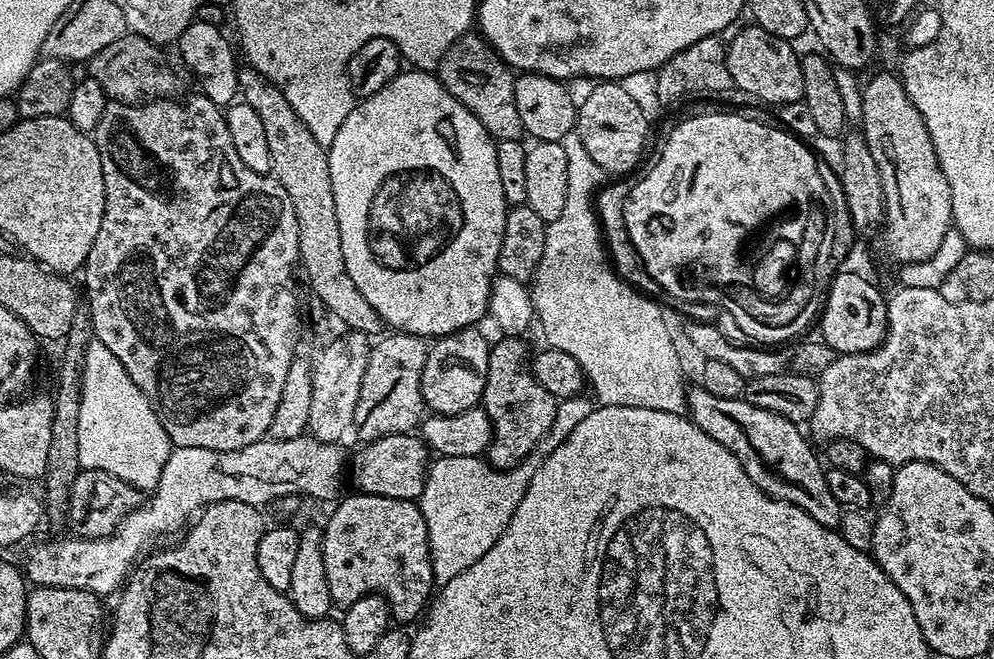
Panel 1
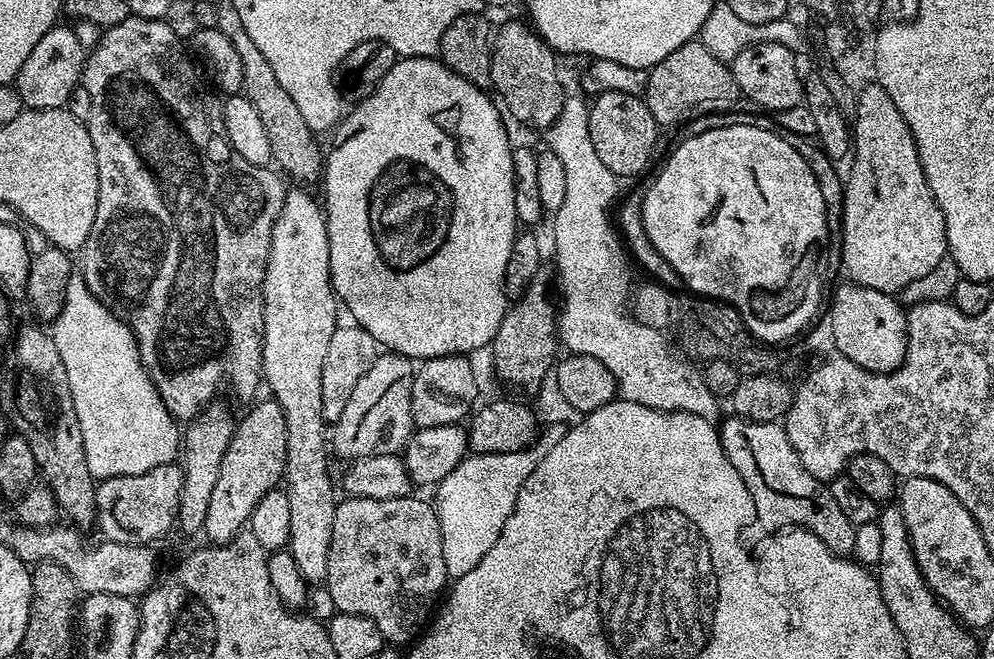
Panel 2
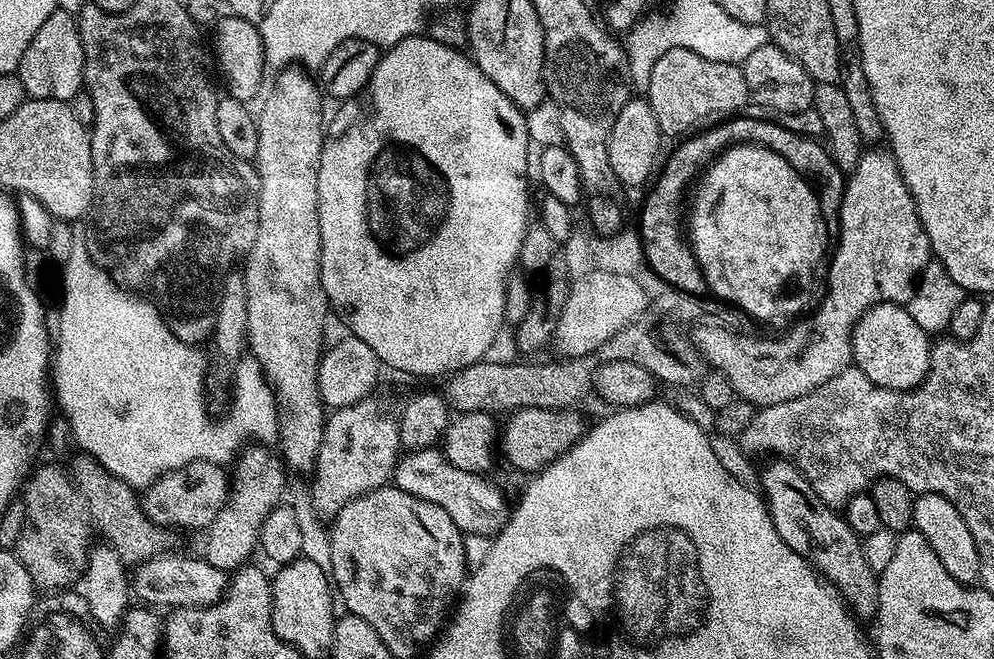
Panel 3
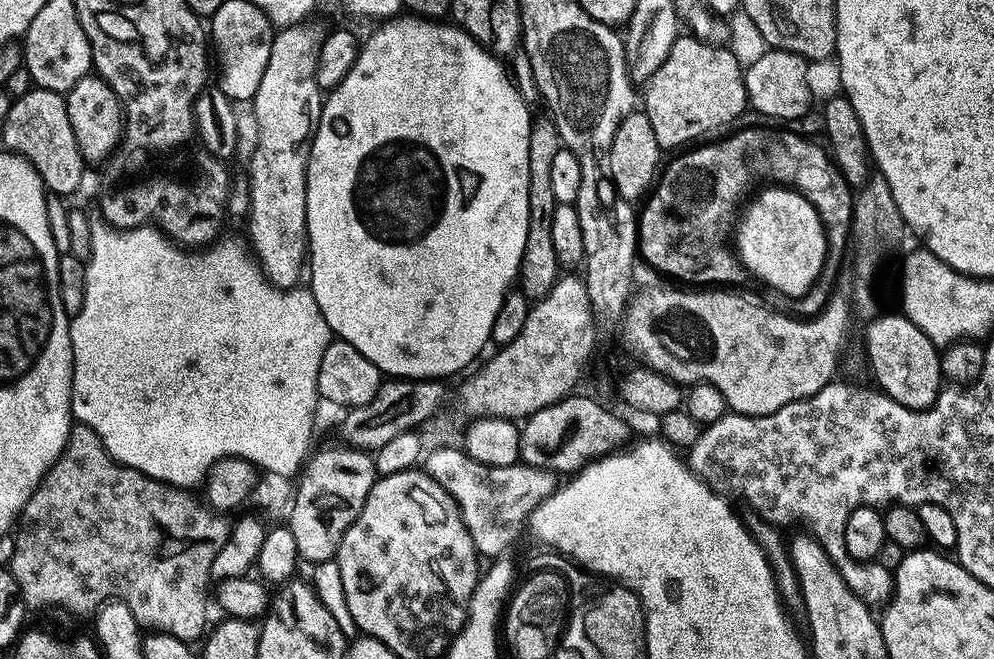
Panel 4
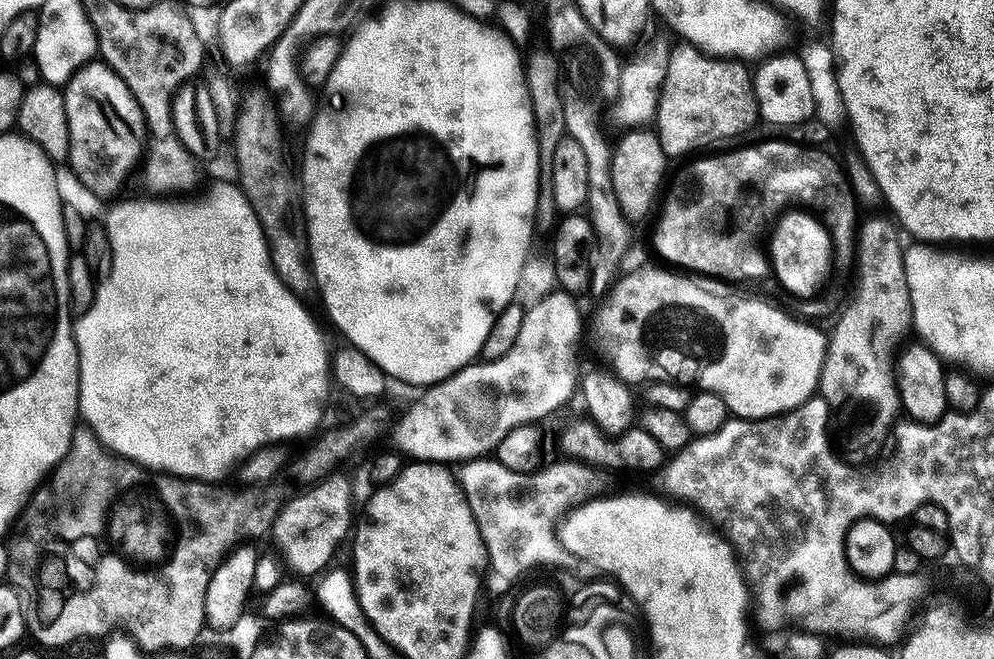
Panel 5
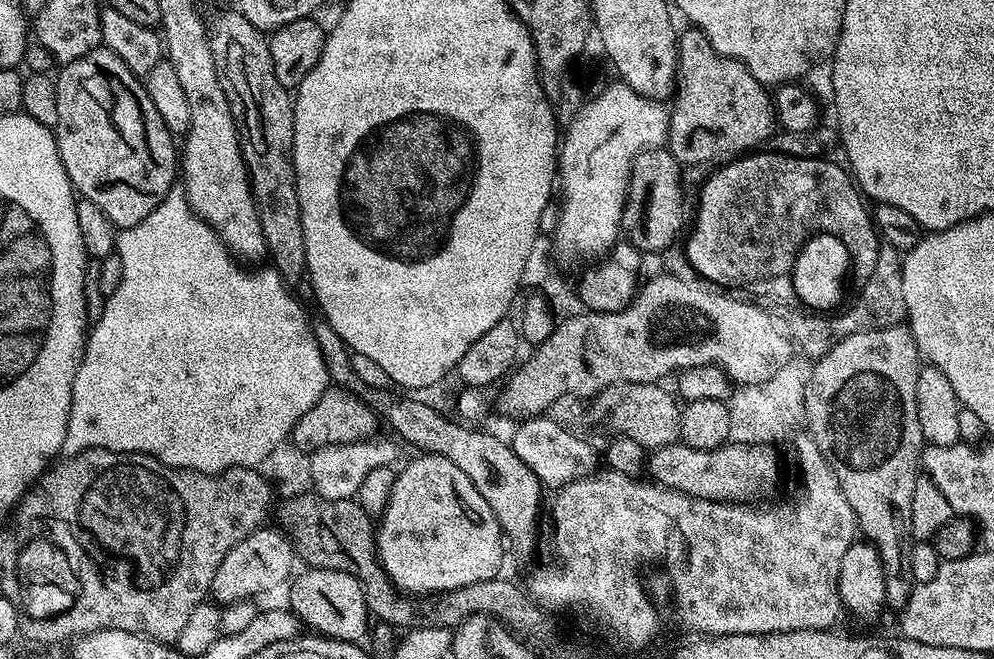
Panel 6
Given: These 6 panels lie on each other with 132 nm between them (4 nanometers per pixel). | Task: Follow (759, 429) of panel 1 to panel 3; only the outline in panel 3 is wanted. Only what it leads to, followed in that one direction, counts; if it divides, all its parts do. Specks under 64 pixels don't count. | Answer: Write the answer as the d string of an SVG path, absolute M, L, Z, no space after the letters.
M772 458L769 461L765 468L759 469L758 488L768 505L768 516L774 522L778 538L834 585L857 617L875 617L878 574L870 570L862 554L861 537L850 530L837 509L826 506L826 502L814 494L814 486L810 486L808 479L789 460Z

